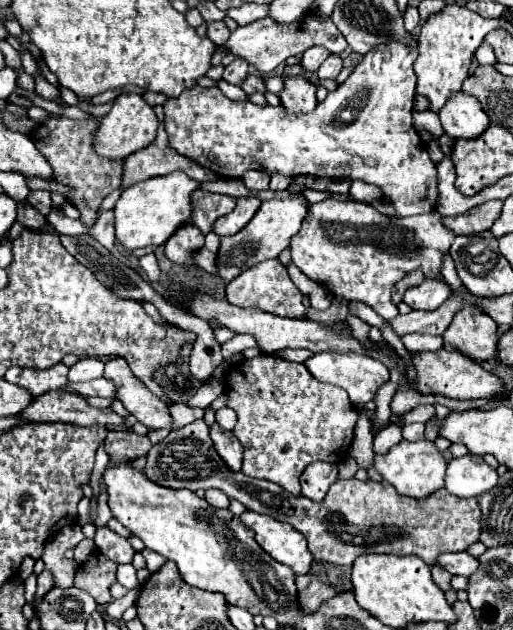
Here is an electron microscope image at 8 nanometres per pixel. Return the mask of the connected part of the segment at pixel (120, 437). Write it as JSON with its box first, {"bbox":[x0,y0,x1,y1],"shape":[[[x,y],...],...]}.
{"bbox":[104,431,150,467],"shape":[[[110,431],[104,443],[104,449],[110,457],[110,467],[144,457],[150,451],[150,447],[150,439],[146,435],[136,435],[134,431]]]}

